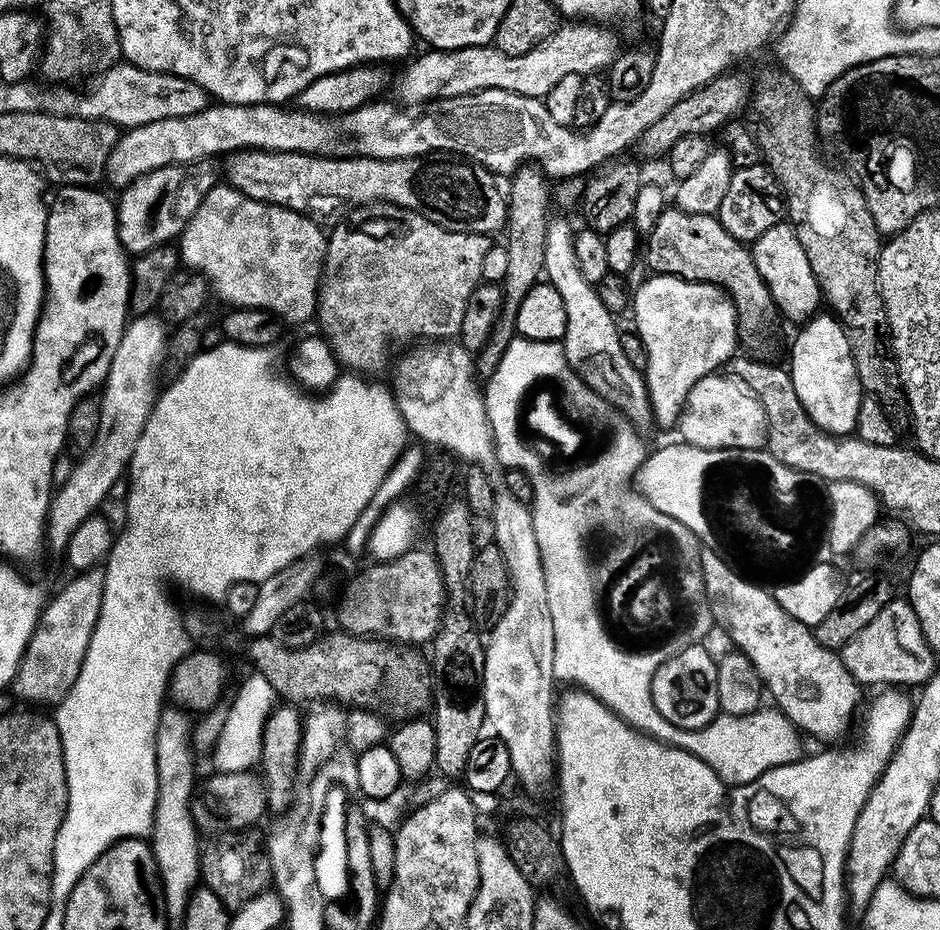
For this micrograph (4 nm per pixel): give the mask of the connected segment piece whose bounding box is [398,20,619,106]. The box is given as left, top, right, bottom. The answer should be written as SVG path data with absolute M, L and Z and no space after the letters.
M576 20L563 23L550 38L544 39L533 50L522 55L504 55L494 44L482 47L460 47L454 51L429 49L428 53L418 57L398 82L398 94L403 103L416 106L446 97L460 97L468 93L480 92L482 89L510 90L511 93L526 97L547 97L548 92L567 74L585 76L607 69L618 55L618 40L611 29L594 22Z

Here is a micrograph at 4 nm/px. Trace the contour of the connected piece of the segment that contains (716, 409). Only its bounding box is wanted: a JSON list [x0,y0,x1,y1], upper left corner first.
[679,374,768,449]

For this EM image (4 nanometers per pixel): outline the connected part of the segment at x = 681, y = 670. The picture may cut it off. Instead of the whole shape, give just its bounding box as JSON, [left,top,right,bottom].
[652,646,720,728]

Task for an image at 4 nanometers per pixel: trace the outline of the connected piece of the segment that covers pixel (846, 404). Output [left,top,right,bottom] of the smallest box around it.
[792,314,862,436]

